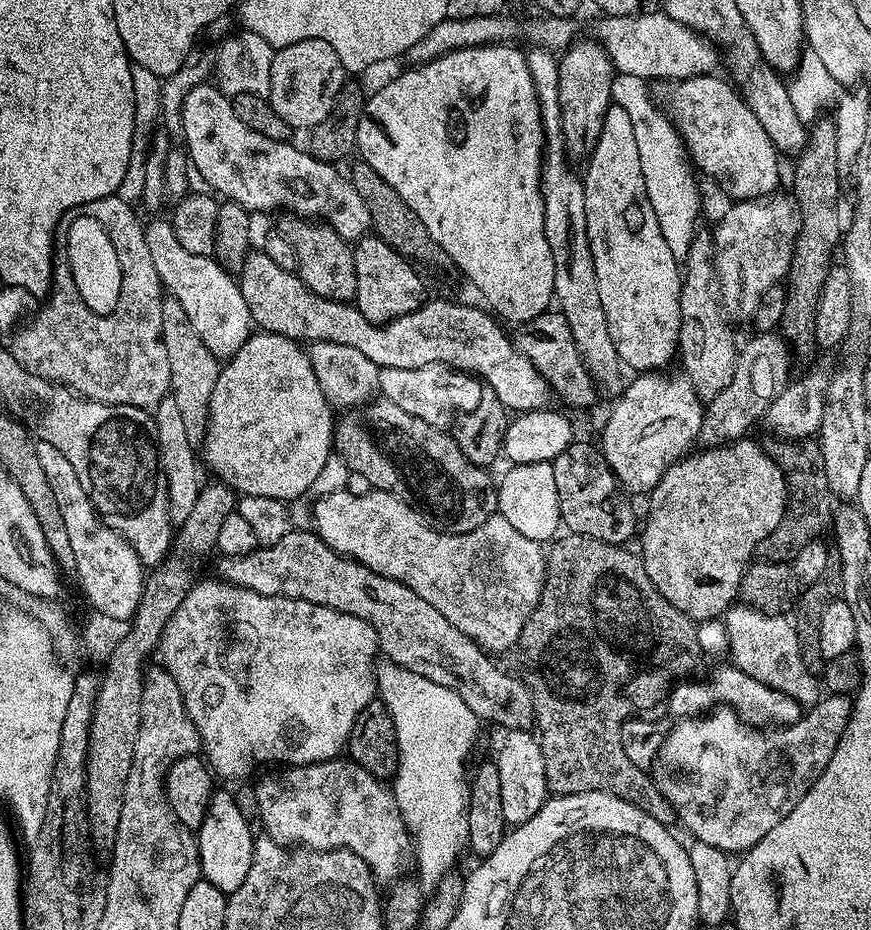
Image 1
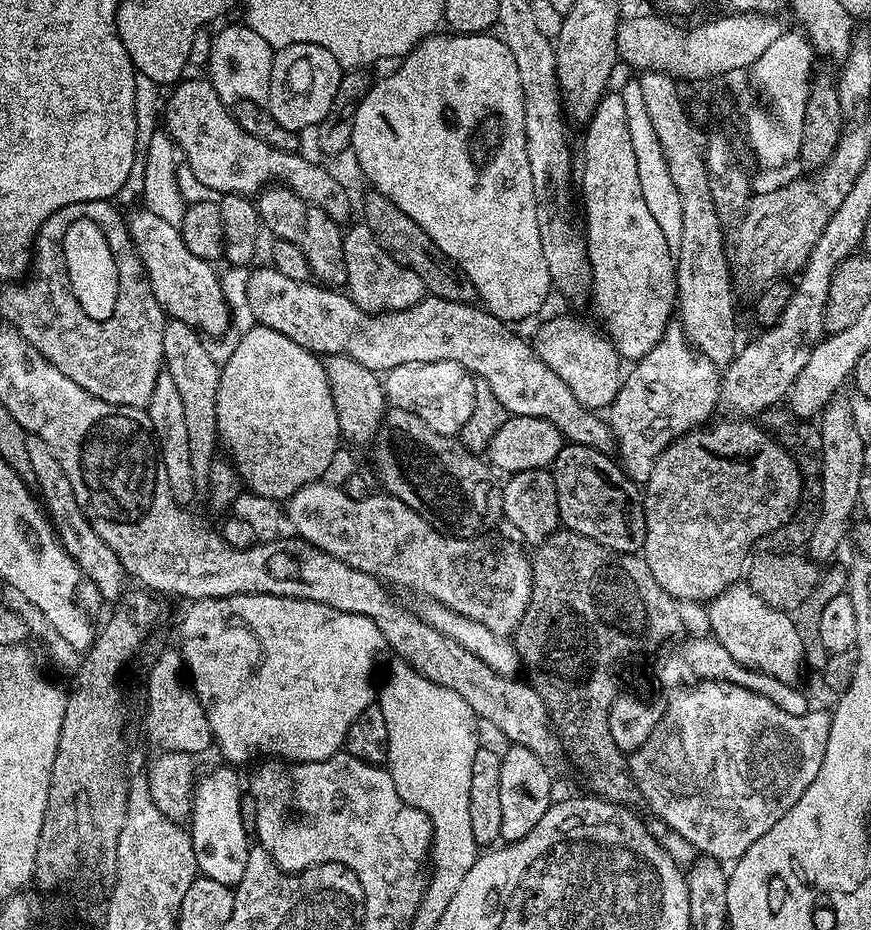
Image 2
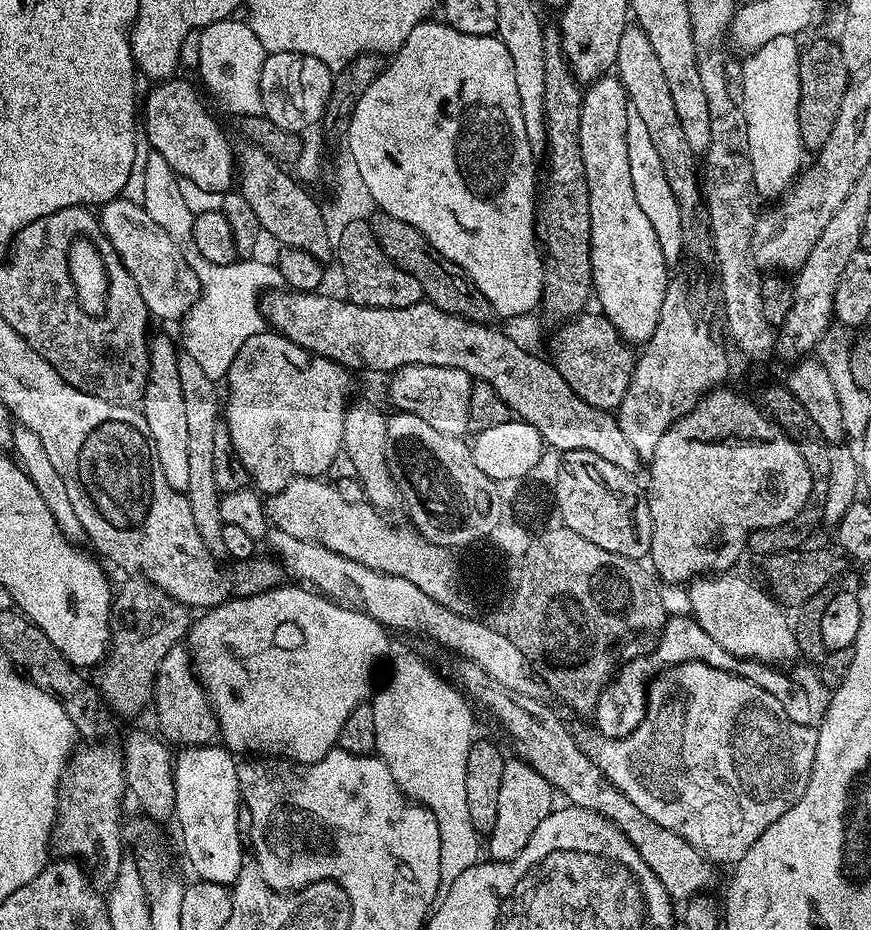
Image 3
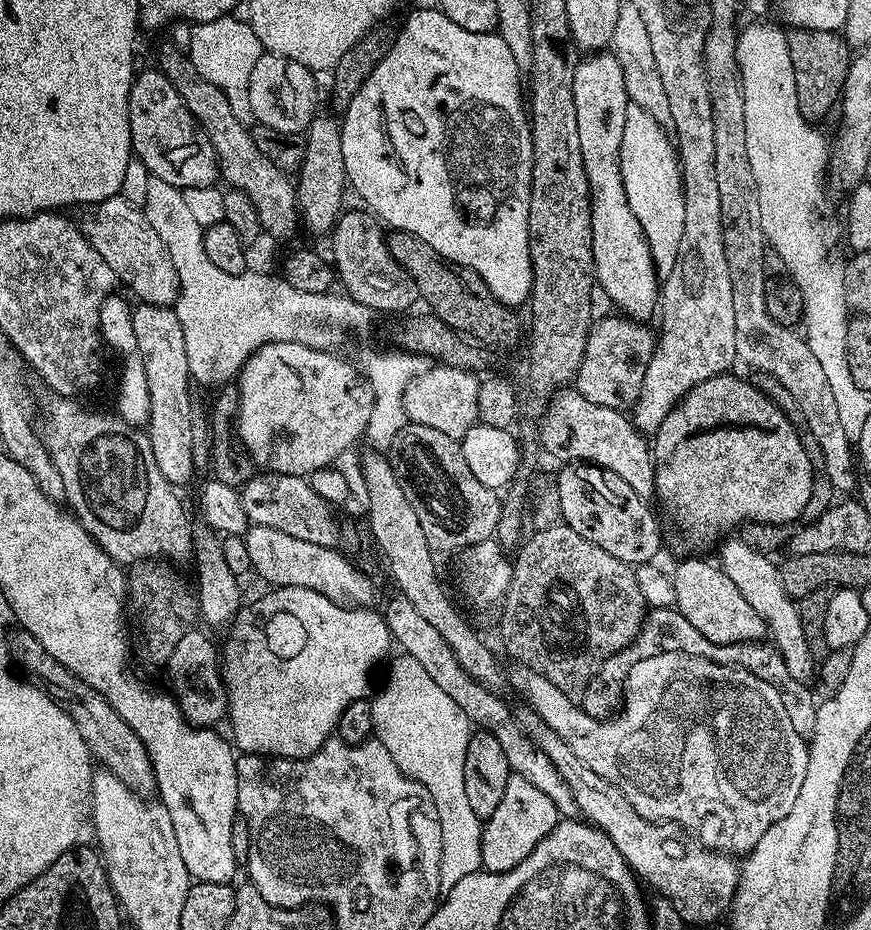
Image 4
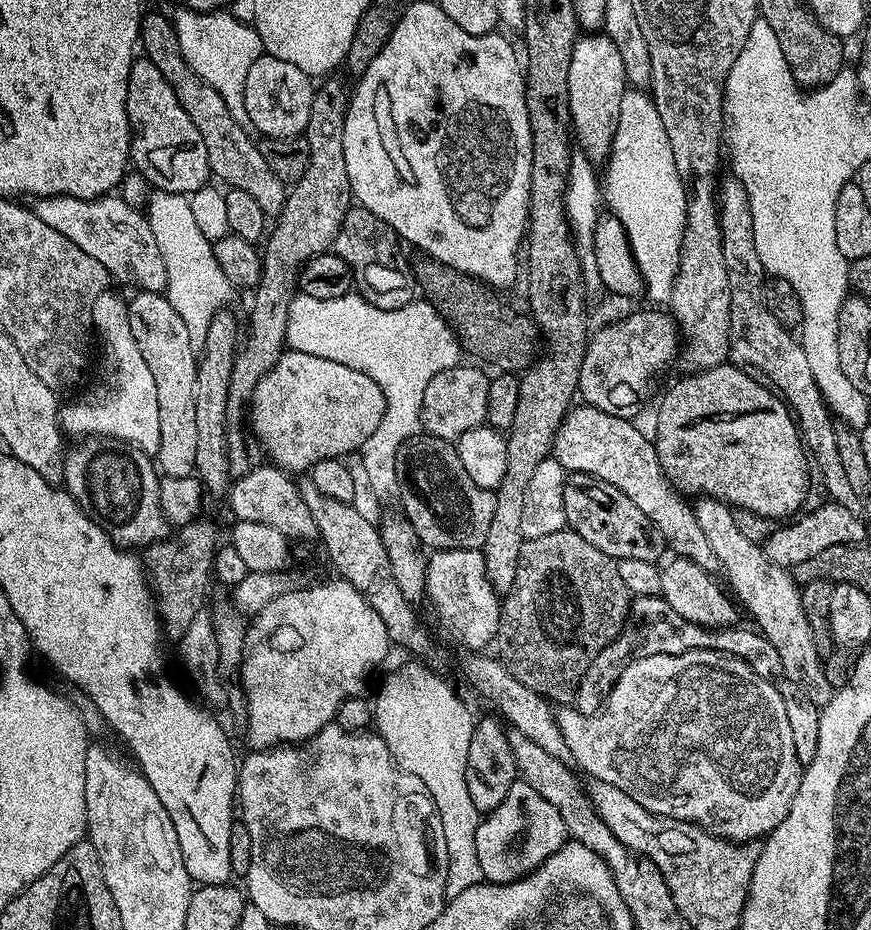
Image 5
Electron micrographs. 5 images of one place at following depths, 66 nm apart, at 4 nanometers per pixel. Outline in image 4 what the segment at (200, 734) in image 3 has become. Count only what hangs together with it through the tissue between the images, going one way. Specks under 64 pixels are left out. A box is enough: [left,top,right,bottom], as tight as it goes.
[166,630,228,729]

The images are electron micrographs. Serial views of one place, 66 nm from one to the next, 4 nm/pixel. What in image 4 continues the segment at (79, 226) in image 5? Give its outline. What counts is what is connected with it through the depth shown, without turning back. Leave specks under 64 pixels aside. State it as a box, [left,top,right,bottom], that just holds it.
[78,194,180,305]

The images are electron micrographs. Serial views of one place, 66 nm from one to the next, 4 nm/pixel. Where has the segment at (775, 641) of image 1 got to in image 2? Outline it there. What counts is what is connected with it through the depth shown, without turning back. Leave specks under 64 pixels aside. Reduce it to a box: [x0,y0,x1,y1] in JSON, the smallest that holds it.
[707,582,806,685]

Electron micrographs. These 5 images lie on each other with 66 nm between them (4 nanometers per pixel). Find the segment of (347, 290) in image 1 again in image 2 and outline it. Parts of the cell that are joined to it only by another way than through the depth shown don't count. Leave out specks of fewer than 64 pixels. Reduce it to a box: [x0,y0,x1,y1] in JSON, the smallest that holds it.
[255,186,347,286]

